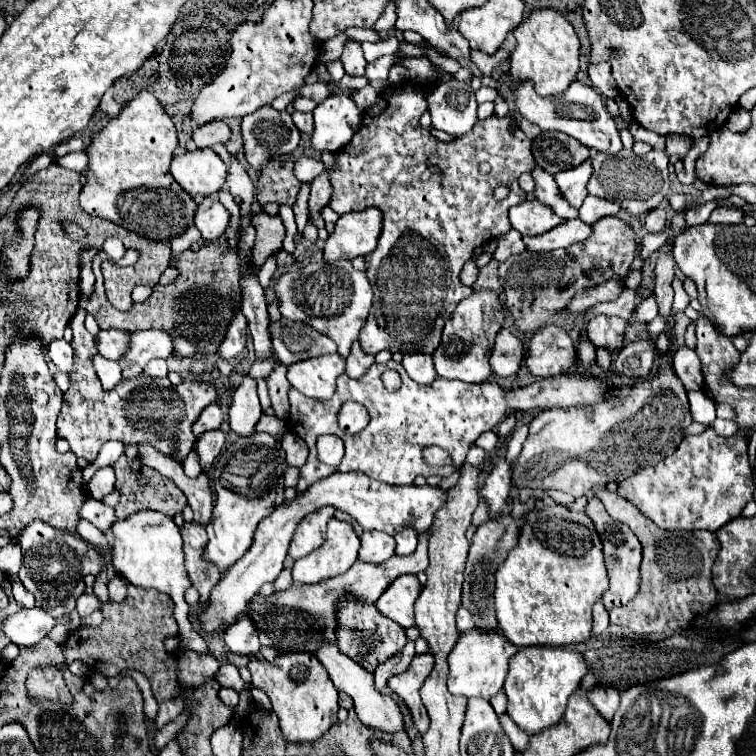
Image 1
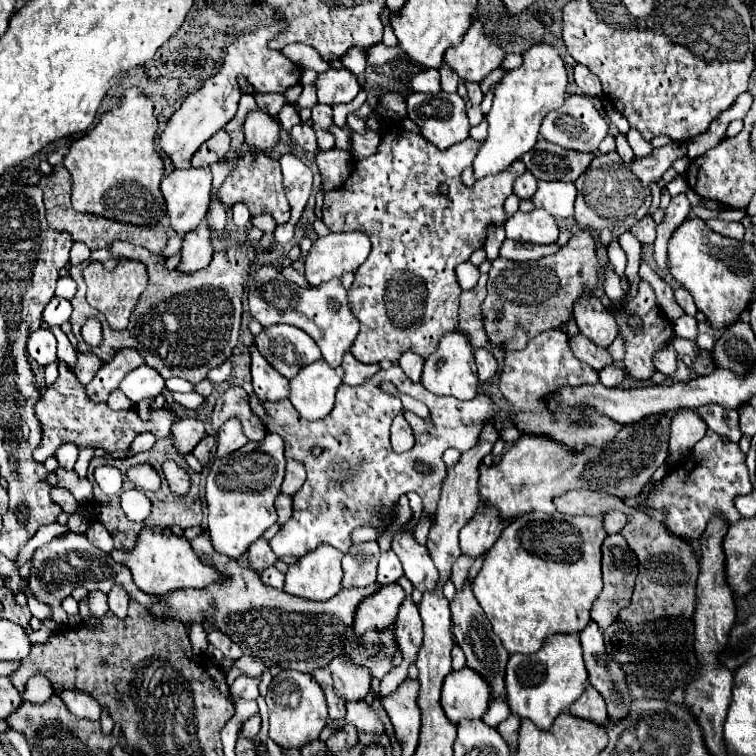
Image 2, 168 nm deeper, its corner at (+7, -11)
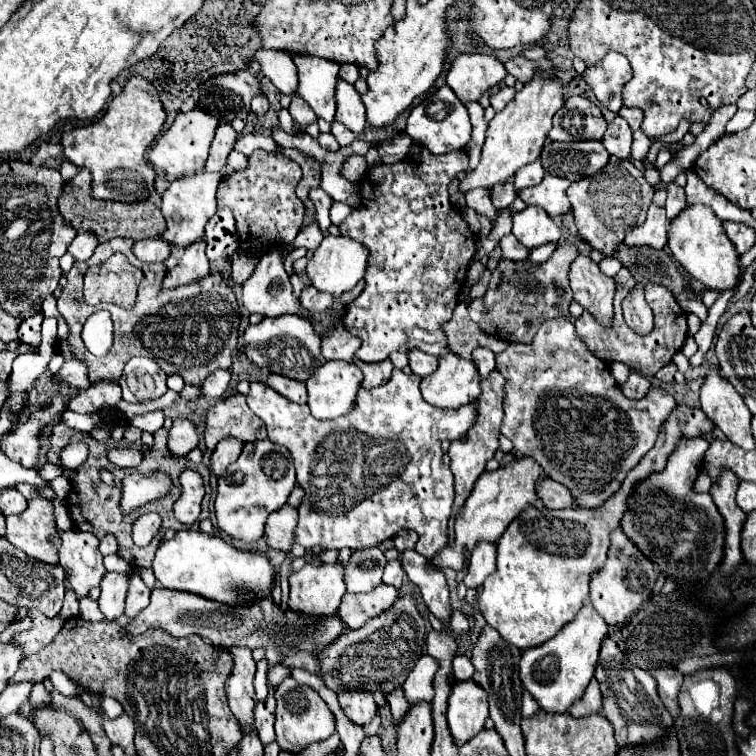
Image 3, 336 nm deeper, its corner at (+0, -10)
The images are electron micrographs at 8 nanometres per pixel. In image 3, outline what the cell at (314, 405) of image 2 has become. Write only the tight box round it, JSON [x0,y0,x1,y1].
[307,361,361,419]

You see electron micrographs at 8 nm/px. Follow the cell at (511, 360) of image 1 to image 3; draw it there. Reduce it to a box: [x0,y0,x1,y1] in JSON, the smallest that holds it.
[473,347,495,379]

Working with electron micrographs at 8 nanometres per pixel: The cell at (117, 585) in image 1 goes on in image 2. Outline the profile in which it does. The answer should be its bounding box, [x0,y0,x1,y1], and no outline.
[108,586,130,618]

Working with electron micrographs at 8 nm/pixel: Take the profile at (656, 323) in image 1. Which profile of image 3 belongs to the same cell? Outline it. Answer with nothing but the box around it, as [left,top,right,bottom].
[701,365,753,449]

